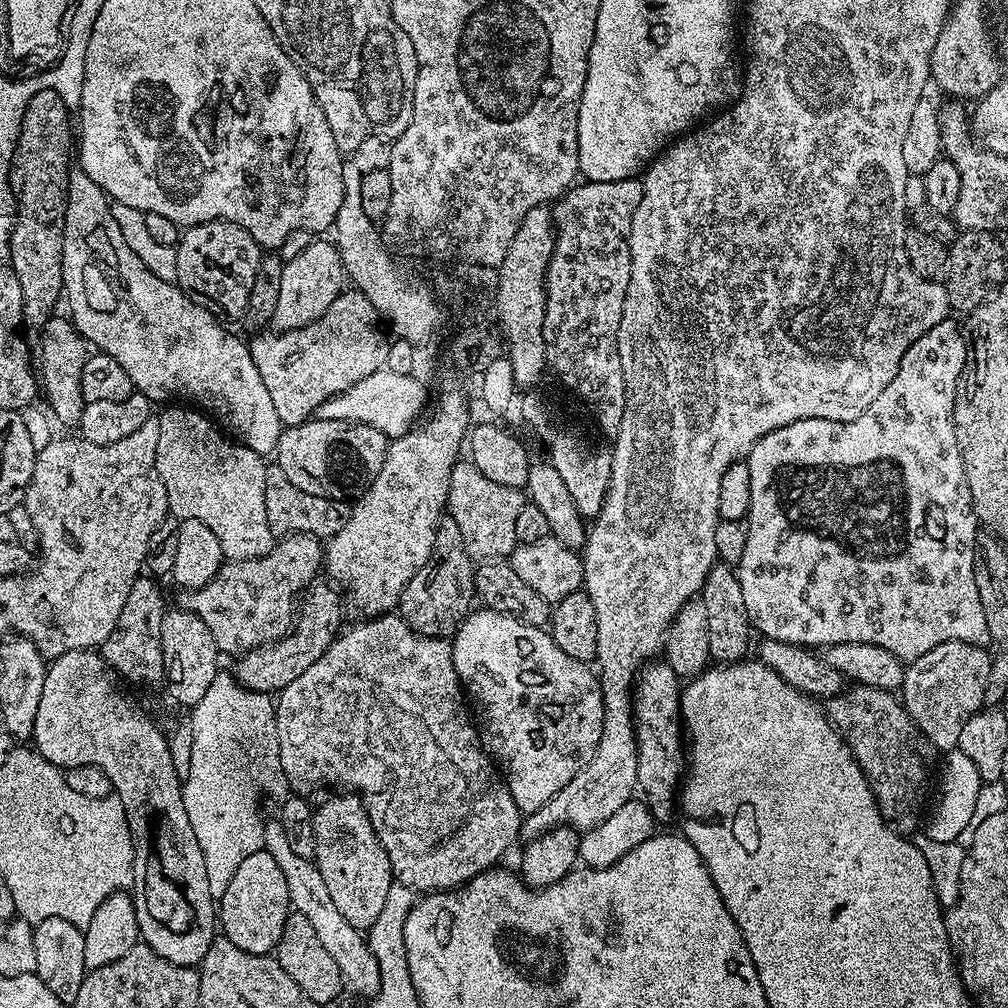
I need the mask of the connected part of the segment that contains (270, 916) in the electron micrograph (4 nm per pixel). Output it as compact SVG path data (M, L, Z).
M263 850L243 860L234 878L230 878L226 894L218 897L218 924L223 939L234 942L234 946L250 954L266 956L275 949L282 938L289 911L286 874L282 874L282 869L278 867L278 862L274 862L271 854Z

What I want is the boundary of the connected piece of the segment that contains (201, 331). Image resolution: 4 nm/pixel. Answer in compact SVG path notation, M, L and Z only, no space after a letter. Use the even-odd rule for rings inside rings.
M79 166L73 167L68 175L62 238L64 296L66 304L68 300L67 311L72 323L93 349L114 358L114 362L126 370L137 393L152 402L168 400L171 396L177 396L180 402L191 402L213 417L220 416L219 423L225 429L232 428L231 435L250 450L261 454L275 453L282 425L278 410L274 410L274 402L270 399L270 390L266 390L266 382L262 382L262 374L254 364L251 347L245 341L243 344L230 329L223 328L216 321L215 311L204 304L194 303L179 286L158 278L143 264L142 258L127 245L122 227L112 213L112 205L113 201L98 182L89 178Z

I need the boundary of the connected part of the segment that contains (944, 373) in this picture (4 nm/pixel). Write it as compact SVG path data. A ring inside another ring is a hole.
M949 318L938 322L938 326L926 330L918 342L908 347L898 366L898 374L890 378L886 390L882 390L882 394L878 394L878 398L874 398L874 402L870 402L870 406L858 418L850 422L826 418L795 420L758 438L748 451L750 510L746 517L746 548L738 565L738 575L748 616L761 637L805 646L870 642L890 650L905 662L922 658L922 654L934 650L934 646L947 640L961 640L981 646L989 643L986 617L982 614L982 598L978 598L978 586L974 583L978 521L972 509L970 486L966 482L966 470L962 466L962 454L958 450L958 438L954 434L952 421L956 385L964 372L968 349L965 333L954 320Z

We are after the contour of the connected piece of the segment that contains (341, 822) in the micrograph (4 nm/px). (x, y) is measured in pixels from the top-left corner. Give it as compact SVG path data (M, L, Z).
M344 790L339 794L328 794L324 801L315 805L312 813L312 825L316 834L316 855L314 857L318 870L326 881L330 893L330 899L338 906L339 912L350 922L350 926L367 930L378 922L378 916L382 914L382 906L386 906L386 894L390 894L394 877L390 858L374 830L374 826L368 817L368 811L364 809L364 801L359 795Z

